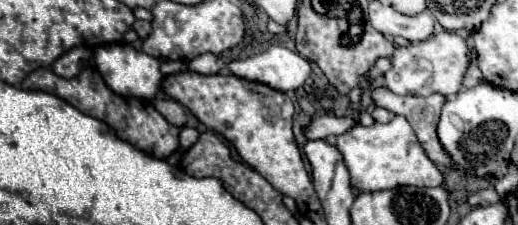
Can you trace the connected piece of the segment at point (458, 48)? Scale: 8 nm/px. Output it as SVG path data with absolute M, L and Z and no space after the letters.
M441 31L437 35L431 35L429 39L409 45L409 47L397 47L391 55L393 67L385 73L385 85L397 93L397 95L431 95L435 91L443 95L455 95L463 89L463 77L469 69L469 63L477 61L477 53L473 47L469 47L467 39Z

